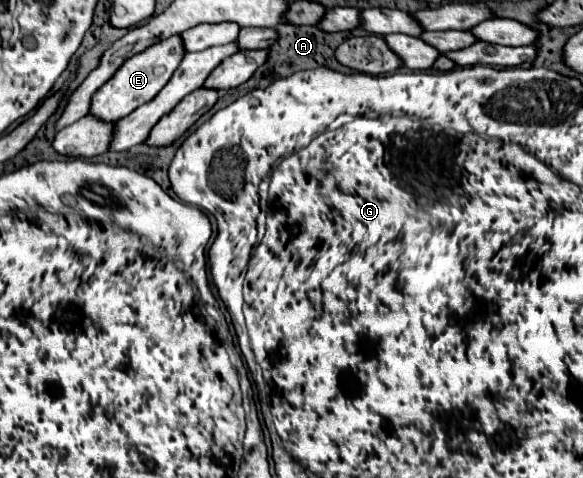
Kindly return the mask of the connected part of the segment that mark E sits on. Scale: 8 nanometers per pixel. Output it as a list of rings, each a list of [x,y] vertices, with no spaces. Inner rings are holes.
[[[172,36],[168,40],[156,42],[148,50],[132,56],[118,68],[116,76],[112,76],[112,80],[108,80],[108,84],[104,84],[104,88],[100,88],[96,96],[92,96],[92,110],[88,114],[104,122],[116,122],[128,116],[132,110],[136,110],[144,102],[150,102],[166,86],[172,72],[182,62],[182,58],[184,58],[184,50],[180,44],[180,36]]]

